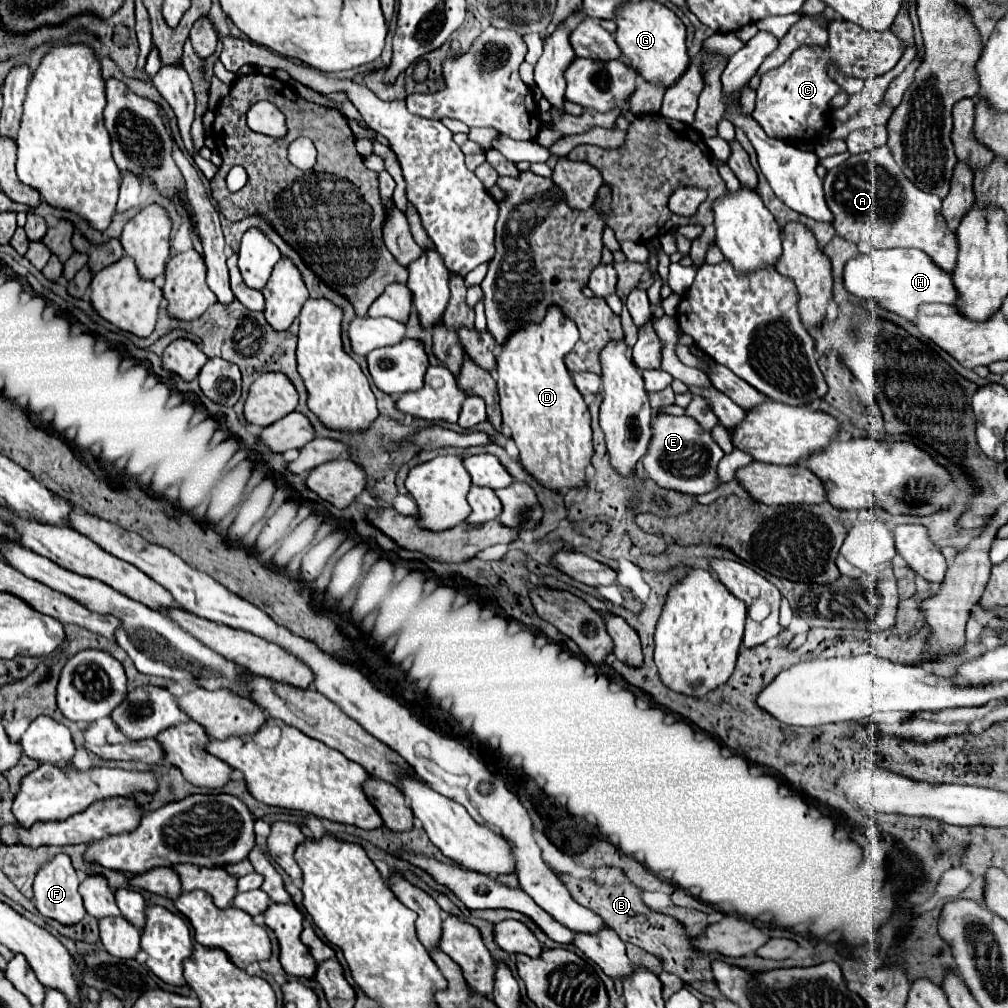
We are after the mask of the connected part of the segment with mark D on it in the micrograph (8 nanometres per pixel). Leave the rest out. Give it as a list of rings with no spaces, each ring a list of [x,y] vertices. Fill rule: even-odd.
[[[550,307],[542,323],[530,323],[530,327],[514,331],[514,335],[498,347],[496,355],[496,383],[504,425],[516,441],[520,463],[542,485],[554,491],[584,487],[584,469],[594,451],[588,405],[564,365],[564,357],[576,343],[578,329],[574,321],[566,319],[560,307]]]

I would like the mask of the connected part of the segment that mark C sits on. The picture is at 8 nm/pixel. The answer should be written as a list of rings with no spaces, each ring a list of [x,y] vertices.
[[[834,19],[828,25],[828,45],[802,45],[786,63],[770,69],[760,77],[756,89],[754,119],[764,127],[770,137],[778,137],[786,143],[818,143],[824,137],[824,129],[830,121],[830,99],[842,91],[842,87],[830,77],[828,67],[838,67],[840,75],[870,79],[890,71],[904,53],[904,43],[890,29],[876,33],[858,27],[846,19]]]

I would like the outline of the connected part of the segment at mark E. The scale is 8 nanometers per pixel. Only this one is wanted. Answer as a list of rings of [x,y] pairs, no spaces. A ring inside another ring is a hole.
[[[658,415],[652,419],[652,441],[644,455],[644,469],[660,487],[676,489],[682,493],[702,495],[718,487],[718,463],[724,457],[720,445],[712,439],[710,431],[702,431],[688,415]]]

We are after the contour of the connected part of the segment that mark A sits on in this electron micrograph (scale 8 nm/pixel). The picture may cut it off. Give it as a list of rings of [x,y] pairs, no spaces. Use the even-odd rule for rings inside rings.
[[[886,145],[848,157],[842,165],[830,169],[824,179],[824,195],[828,209],[834,215],[834,229],[842,239],[856,245],[868,245],[870,249],[916,247],[928,253],[944,271],[954,271],[958,241],[940,213],[942,199],[924,193],[910,183],[894,163]]]

